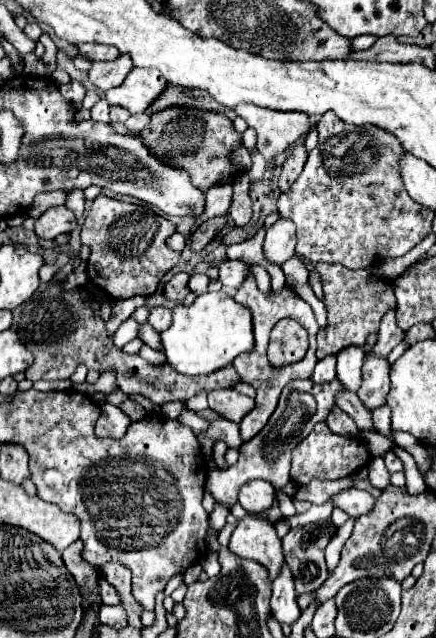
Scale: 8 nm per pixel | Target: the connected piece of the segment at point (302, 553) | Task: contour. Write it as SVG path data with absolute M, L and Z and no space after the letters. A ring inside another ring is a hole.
M333 520L291 528L283 538L283 556L293 572L297 594L311 592L327 580L325 546L335 532Z

